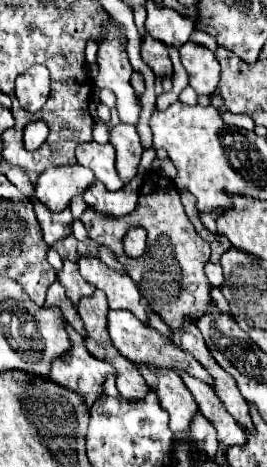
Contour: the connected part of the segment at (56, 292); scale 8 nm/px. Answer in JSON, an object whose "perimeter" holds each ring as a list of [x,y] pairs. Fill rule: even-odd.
{"perimeter":[[[55,282],[51,288],[49,288],[49,292],[47,292],[47,300],[45,300],[45,306],[57,306],[59,302],[61,302],[61,296],[65,294],[65,290],[63,290],[63,286],[59,284],[59,282]]]}

